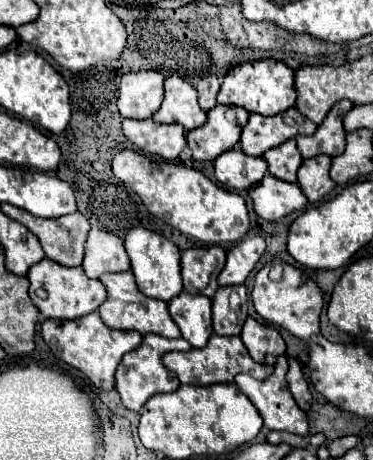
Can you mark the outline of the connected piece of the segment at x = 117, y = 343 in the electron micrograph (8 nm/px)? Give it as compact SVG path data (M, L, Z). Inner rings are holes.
M98 312L86 314L76 320L46 320L42 324L42 338L58 360L64 360L72 368L78 368L102 390L114 388L114 372L116 372L122 356L126 352L138 348L142 342L142 336L138 332L124 332L124 330L108 328L100 320Z

